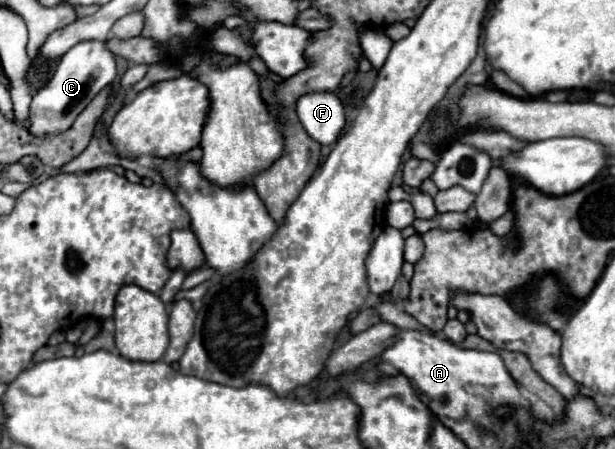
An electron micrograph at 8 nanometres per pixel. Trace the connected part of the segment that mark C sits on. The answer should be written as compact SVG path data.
M89 40L75 44L65 56L61 56L49 82L33 94L29 108L29 134L37 138L47 138L69 130L75 118L91 102L91 98L95 98L105 86L109 86L115 80L115 76L115 58L109 50L105 50L103 42Z

